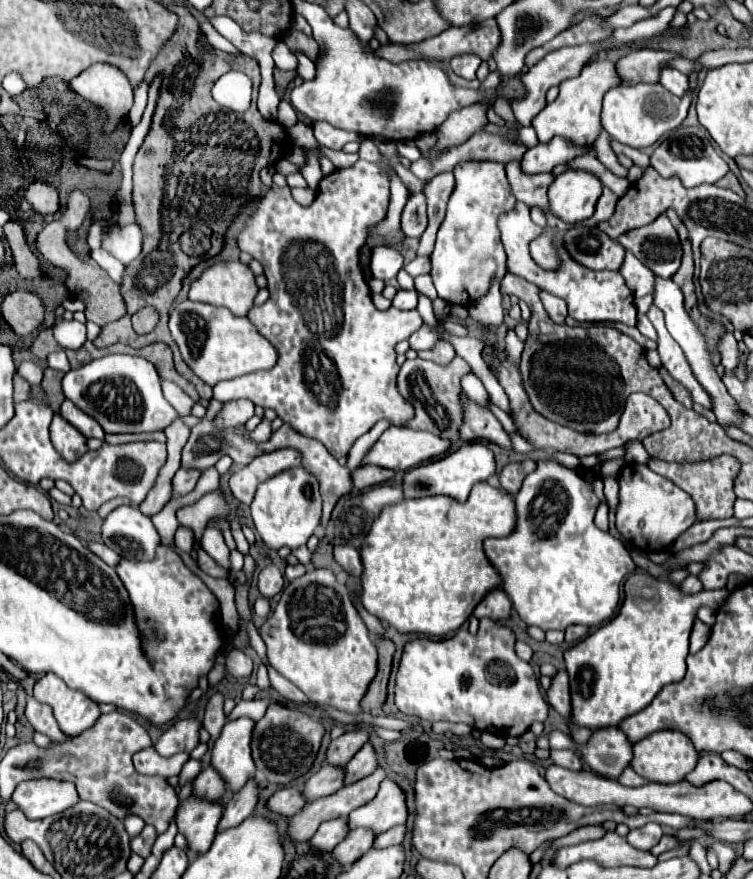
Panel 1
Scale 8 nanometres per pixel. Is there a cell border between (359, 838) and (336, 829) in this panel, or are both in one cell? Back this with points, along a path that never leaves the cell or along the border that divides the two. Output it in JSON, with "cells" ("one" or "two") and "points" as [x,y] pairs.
{"cells":"two","points":[[333,852],[333,850],[346,838],[347,832],[349,831]]}

